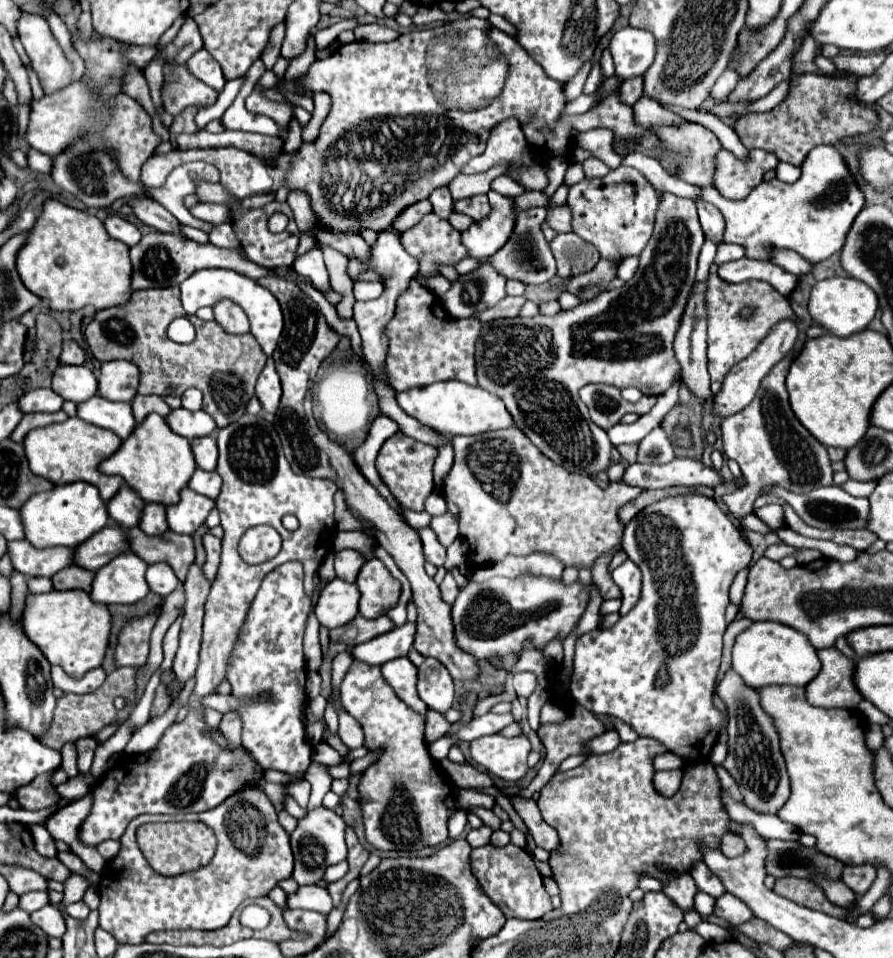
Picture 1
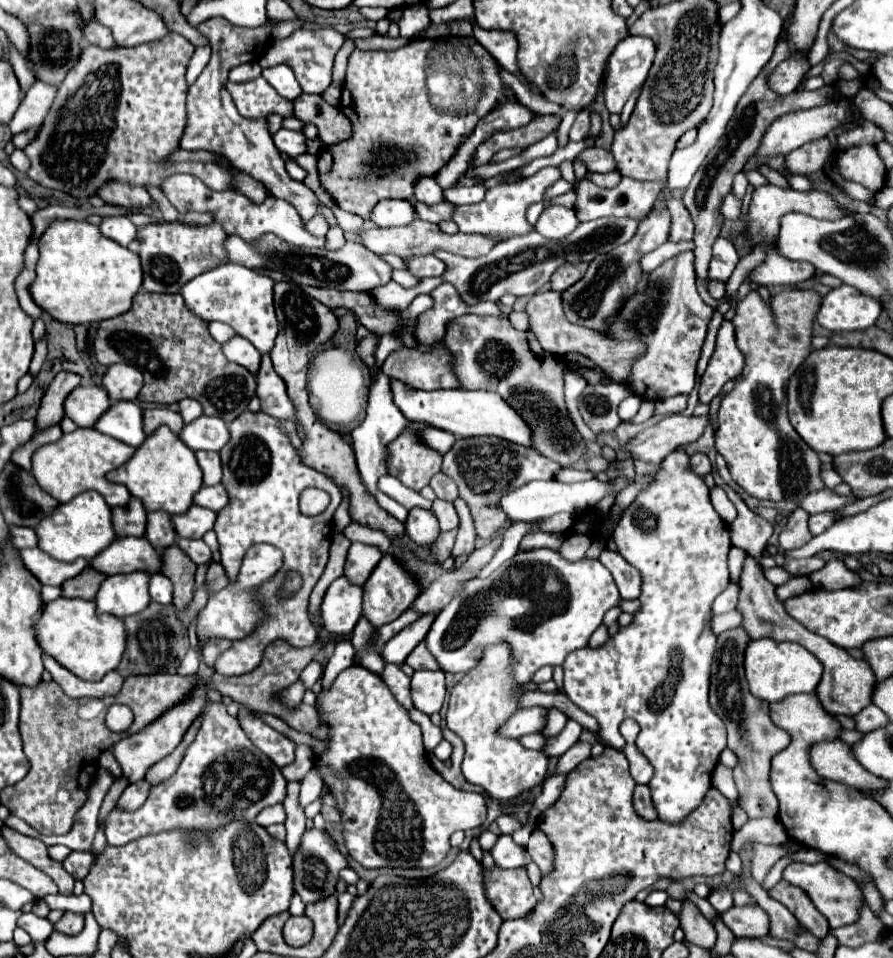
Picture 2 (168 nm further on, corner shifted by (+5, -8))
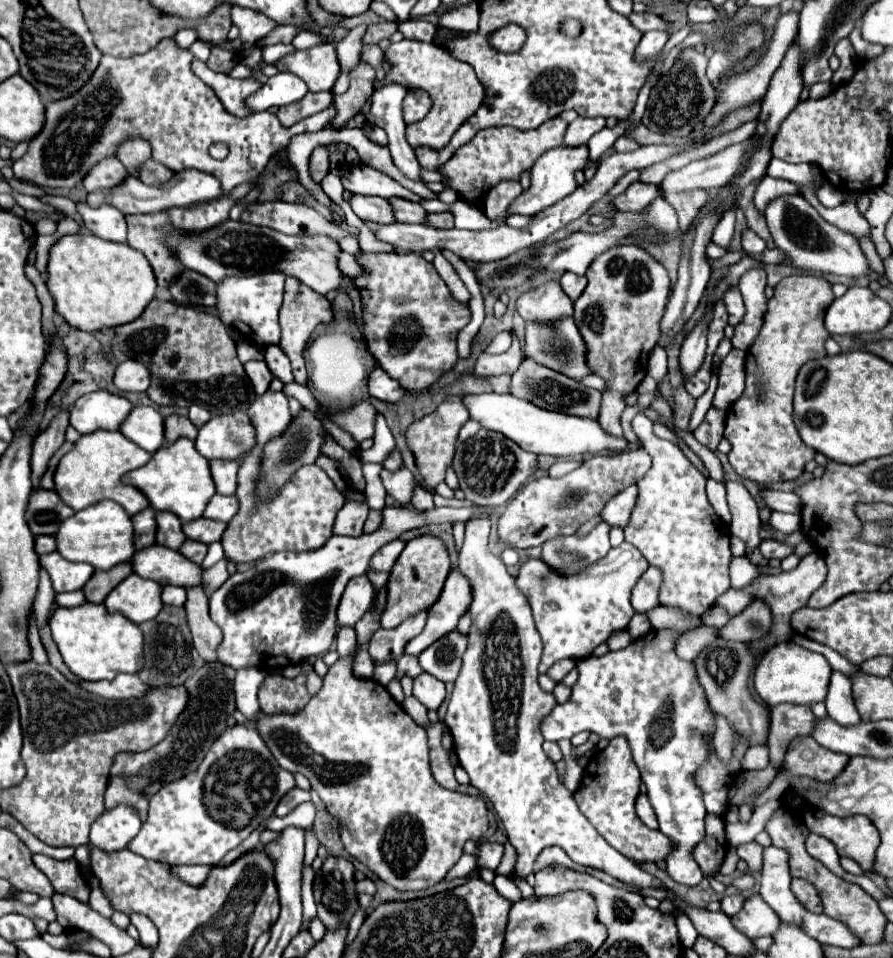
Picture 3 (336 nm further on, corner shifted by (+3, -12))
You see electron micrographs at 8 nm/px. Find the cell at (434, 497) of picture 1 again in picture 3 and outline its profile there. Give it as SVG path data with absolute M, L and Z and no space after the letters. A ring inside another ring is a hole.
M401 466L401 470L397 472L389 472L389 470L381 470L381 482L387 488L387 494L395 496L395 500L399 504L409 504L411 500L411 488L415 488L415 476L411 474L411 470L407 466Z

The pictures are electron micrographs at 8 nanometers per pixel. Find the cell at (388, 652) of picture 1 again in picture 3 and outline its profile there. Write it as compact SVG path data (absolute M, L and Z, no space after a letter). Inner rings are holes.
M453 568L449 572L449 578L445 582L445 588L439 600L433 604L433 608L429 608L429 616L423 632L407 644L405 654L417 656L439 638L453 632L457 628L459 618L469 610L471 600L473 600L473 594L471 594L469 578L459 568Z

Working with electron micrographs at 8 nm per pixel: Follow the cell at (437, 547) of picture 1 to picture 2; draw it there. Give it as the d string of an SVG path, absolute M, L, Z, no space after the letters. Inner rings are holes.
M417 508L411 510L405 528L407 528L407 536L421 548L433 548L439 536L439 526L431 510L417 510Z

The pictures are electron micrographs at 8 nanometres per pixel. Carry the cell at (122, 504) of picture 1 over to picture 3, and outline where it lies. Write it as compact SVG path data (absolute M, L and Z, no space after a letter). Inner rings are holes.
M147 508L145 512L139 512L133 516L135 524L135 548L143 550L155 544L155 534L157 534L157 524L155 524L155 510Z

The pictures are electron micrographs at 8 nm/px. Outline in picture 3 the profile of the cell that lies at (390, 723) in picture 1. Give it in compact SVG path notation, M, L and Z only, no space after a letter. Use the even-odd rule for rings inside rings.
M359 648L329 668L323 688L303 710L295 714L259 712L255 716L255 728L281 768L293 774L301 772L311 782L311 788L319 794L329 814L339 822L341 840L351 856L399 892L425 890L439 884L457 864L467 840L479 840L487 832L487 804L481 796L447 790L435 782L429 768L425 730L381 684L353 676L357 652Z

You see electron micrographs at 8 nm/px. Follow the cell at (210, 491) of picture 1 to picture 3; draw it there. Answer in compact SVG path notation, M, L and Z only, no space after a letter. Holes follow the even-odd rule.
M215 494L205 510L205 518L209 520L221 520L221 522L229 522L235 514L239 512L239 500L235 500L235 496L219 496Z

